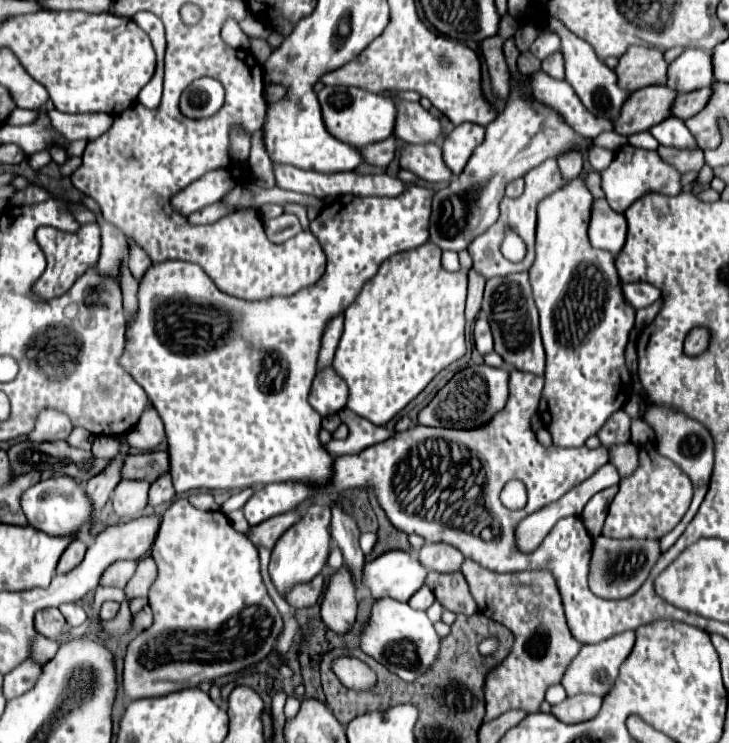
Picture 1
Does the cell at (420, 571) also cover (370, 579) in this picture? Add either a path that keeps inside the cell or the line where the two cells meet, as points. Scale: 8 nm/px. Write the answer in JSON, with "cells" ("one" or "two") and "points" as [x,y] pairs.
{"cells":"one","points":[[395,573]]}

